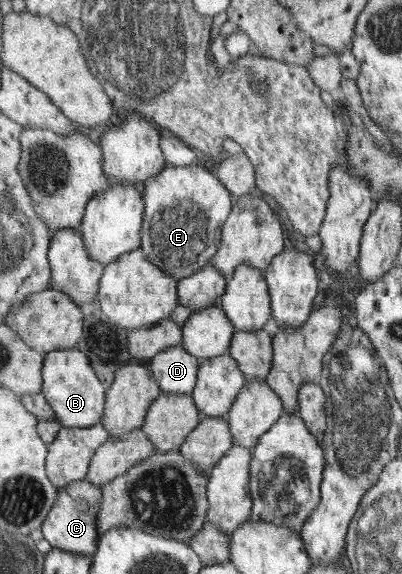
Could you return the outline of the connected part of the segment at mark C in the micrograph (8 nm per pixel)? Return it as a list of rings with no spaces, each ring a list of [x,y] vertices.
[[[87,478],[73,481],[65,488],[61,488],[58,499],[42,526],[42,533],[53,548],[63,551],[93,556],[98,551],[100,534],[98,516],[102,509],[104,494],[101,487],[90,483]]]

